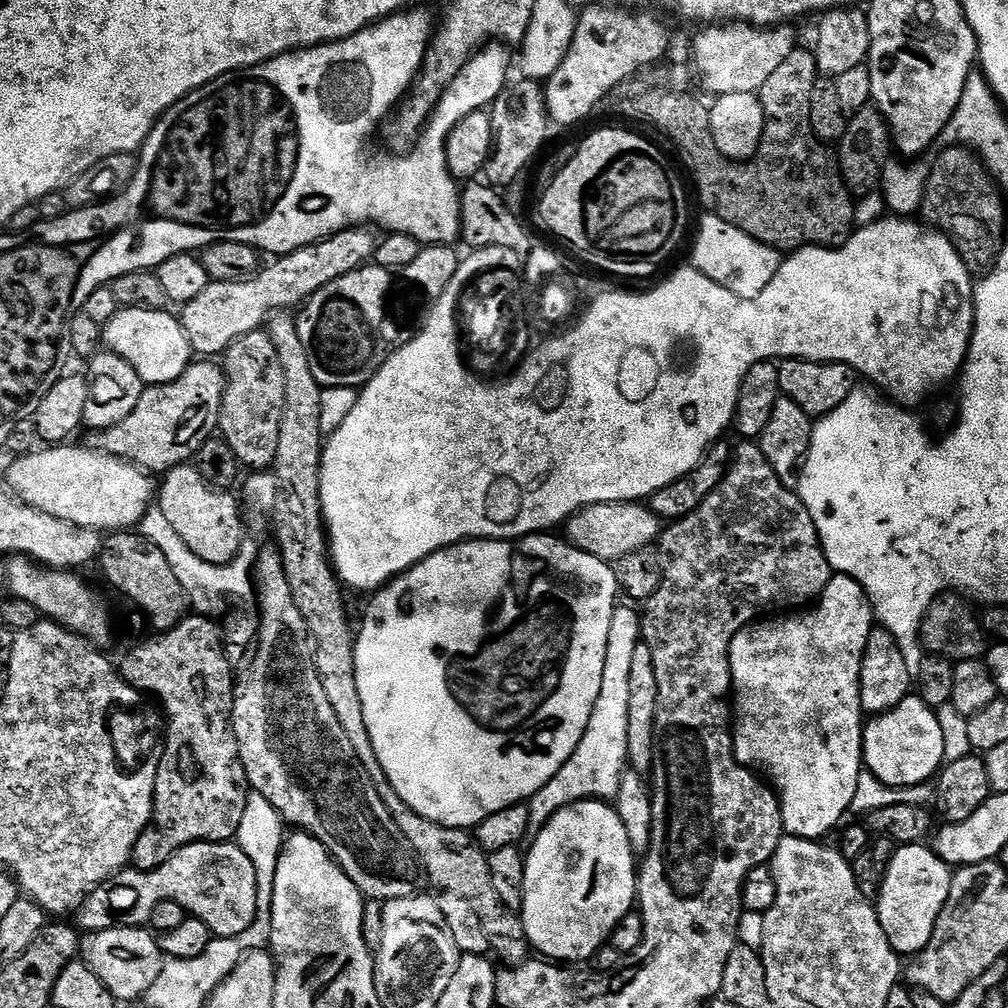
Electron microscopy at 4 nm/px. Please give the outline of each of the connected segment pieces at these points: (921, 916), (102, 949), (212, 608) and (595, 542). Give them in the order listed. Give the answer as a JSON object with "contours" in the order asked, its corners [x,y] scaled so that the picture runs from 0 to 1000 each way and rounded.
{"contours":[[[[916,836],[890,840],[887,851],[872,876],[872,890],[868,894],[869,906],[879,923],[879,931],[894,949],[905,950],[914,944],[927,927],[931,907],[938,899],[942,887],[945,862],[938,857],[924,840]]],[[[143,919],[88,925],[79,934],[79,948],[119,994],[146,989],[157,974],[157,966],[164,954],[158,932]]],[[[171,532],[169,538],[169,555],[173,562],[173,570],[177,572],[177,577],[181,577],[191,608],[214,613],[218,606],[217,611],[223,606],[222,598],[225,597],[226,591],[230,595],[242,595],[245,591],[251,590],[256,540],[249,534],[242,536],[238,548],[226,560],[200,558],[200,554],[196,554],[196,550],[192,550],[192,546],[188,546],[188,542],[185,542],[183,536],[176,532]]],[[[630,496],[582,500],[574,504],[562,517],[562,535],[564,540],[581,550],[589,550],[595,556],[610,558],[634,544],[642,544],[652,539],[657,527],[657,518],[638,499]]]]}

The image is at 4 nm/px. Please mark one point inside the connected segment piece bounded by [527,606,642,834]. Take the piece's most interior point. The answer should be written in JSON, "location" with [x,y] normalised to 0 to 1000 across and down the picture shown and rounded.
{"location":[590,764]}

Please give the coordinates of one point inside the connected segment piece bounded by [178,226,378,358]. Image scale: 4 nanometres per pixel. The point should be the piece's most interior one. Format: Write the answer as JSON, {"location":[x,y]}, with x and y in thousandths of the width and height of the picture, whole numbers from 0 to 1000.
{"location":[223,309]}

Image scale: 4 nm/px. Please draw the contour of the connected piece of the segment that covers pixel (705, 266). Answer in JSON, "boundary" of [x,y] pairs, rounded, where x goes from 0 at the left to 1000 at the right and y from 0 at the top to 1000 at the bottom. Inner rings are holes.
{"boundary":[[[705,212],[695,215],[694,227],[690,230],[690,243],[687,246],[686,261],[696,272],[700,272],[700,276],[712,280],[712,284],[720,284],[720,288],[732,292],[737,298],[746,298],[756,292],[756,288],[764,284],[768,272],[772,272],[775,251],[744,236],[744,232],[716,220],[716,216]]]}

